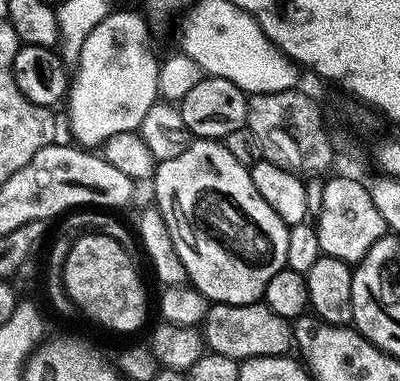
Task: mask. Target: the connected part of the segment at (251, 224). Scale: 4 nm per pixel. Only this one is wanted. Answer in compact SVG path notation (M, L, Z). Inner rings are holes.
M192 139L180 155L157 164L155 185L155 208L166 219L174 251L178 259L182 259L182 267L186 267L190 285L212 303L249 305L260 301L270 279L286 268L289 226L278 219L270 203L266 203L258 187L254 187L251 168L234 159L223 140ZM176 213L180 213L184 225L176 225Z

